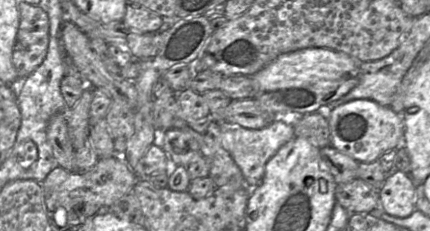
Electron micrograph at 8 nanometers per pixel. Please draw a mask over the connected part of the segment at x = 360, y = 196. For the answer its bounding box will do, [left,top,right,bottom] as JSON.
[335,178,380,214]

